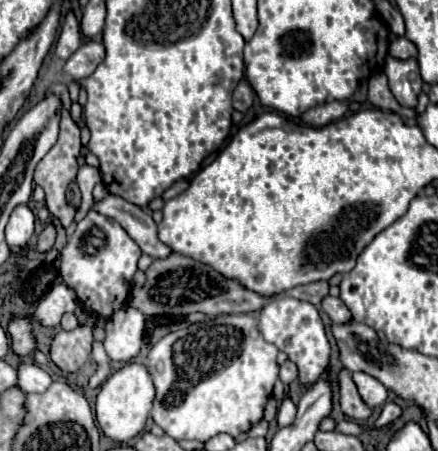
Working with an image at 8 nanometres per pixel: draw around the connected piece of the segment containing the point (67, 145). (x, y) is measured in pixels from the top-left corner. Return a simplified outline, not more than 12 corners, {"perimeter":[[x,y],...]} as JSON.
{"perimeter":[[61,111],[59,139],[35,169],[35,183],[63,227],[75,209],[65,191],[77,175],[81,129]]}

